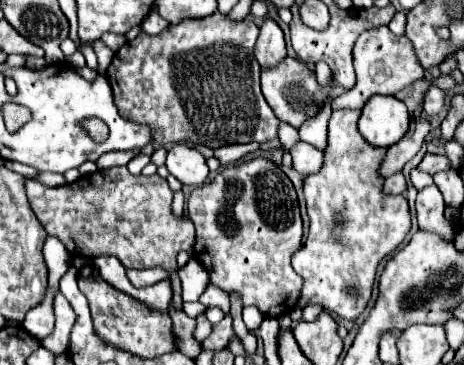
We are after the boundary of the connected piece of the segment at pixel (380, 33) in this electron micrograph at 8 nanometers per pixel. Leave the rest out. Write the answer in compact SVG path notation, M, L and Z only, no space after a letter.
M376 27L372 31L364 31L354 45L354 69L360 69L358 83L346 91L344 95L332 101L332 109L362 109L372 95L396 95L406 85L422 79L424 69L412 49L408 37L396 37L388 27Z

